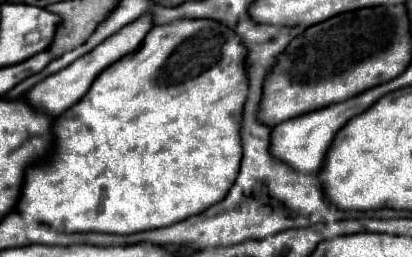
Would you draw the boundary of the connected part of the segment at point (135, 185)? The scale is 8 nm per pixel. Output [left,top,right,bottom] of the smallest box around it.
[18,19,248,235]

